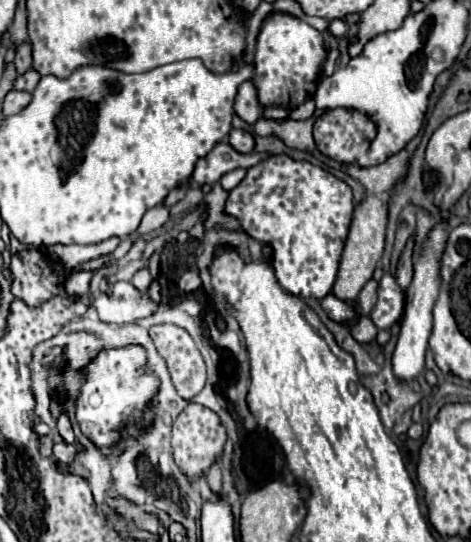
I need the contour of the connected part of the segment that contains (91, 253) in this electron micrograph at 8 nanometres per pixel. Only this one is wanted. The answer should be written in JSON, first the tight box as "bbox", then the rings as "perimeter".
{"bbox":[48,238,118,268],"perimeter":[[[110,238],[106,242],[100,242],[100,244],[92,244],[92,246],[82,246],[82,244],[70,244],[70,246],[64,246],[64,244],[54,244],[54,246],[48,246],[48,256],[54,258],[54,260],[60,260],[66,268],[74,268],[86,260],[92,260],[92,258],[98,258],[102,254],[108,254],[112,252],[116,246],[118,246],[118,238]]]}

